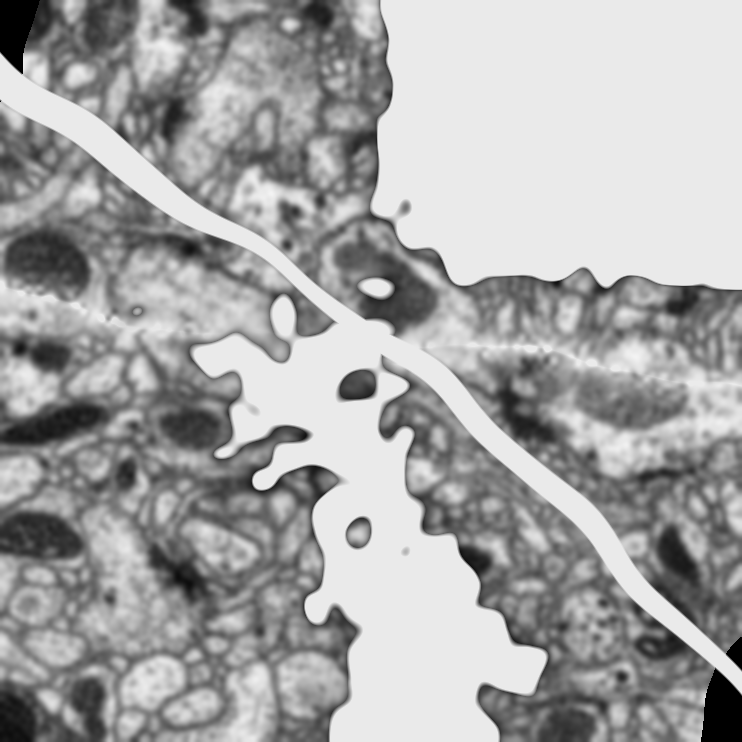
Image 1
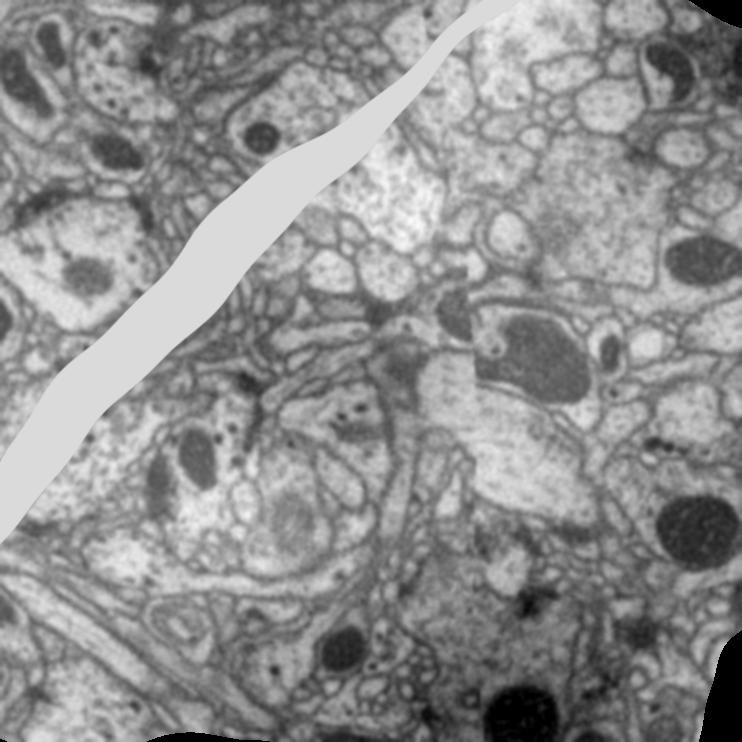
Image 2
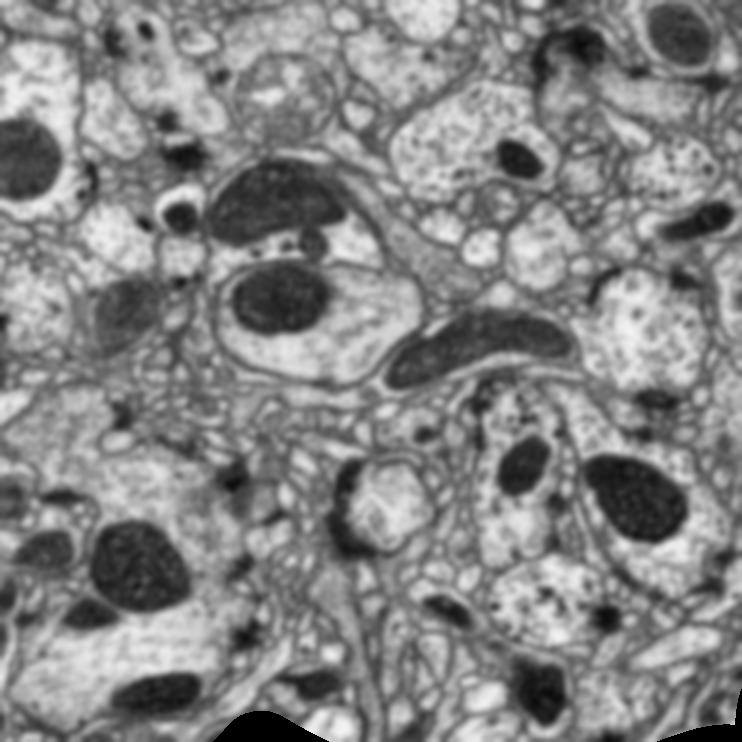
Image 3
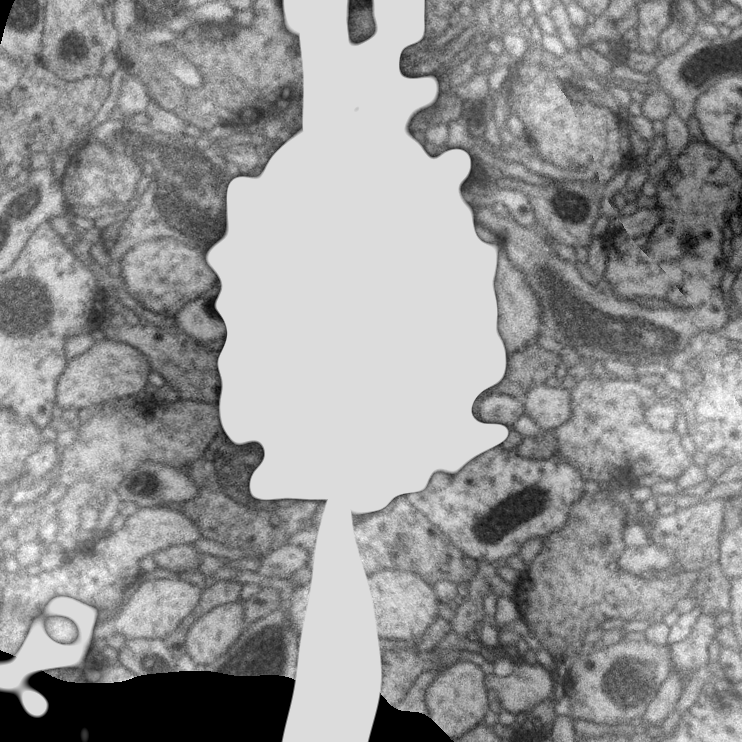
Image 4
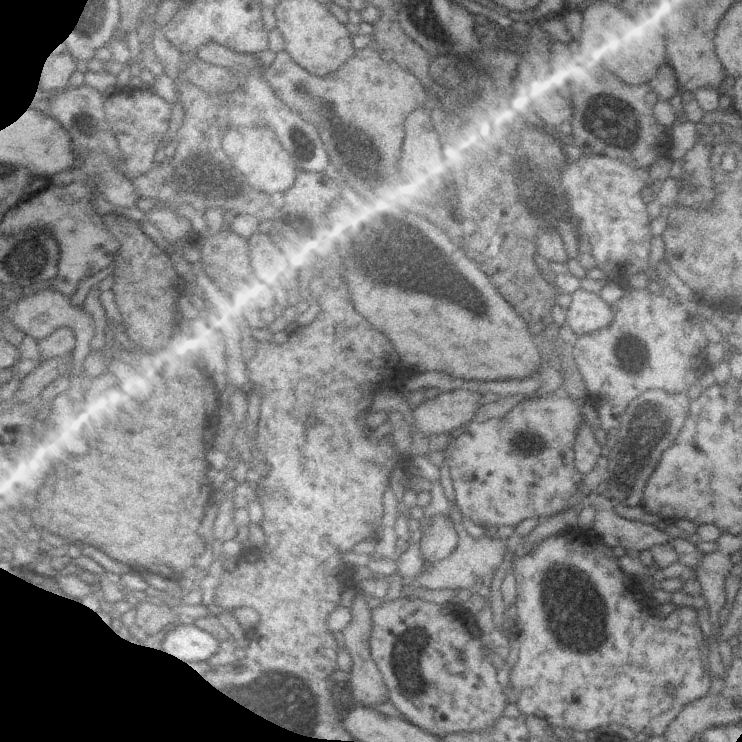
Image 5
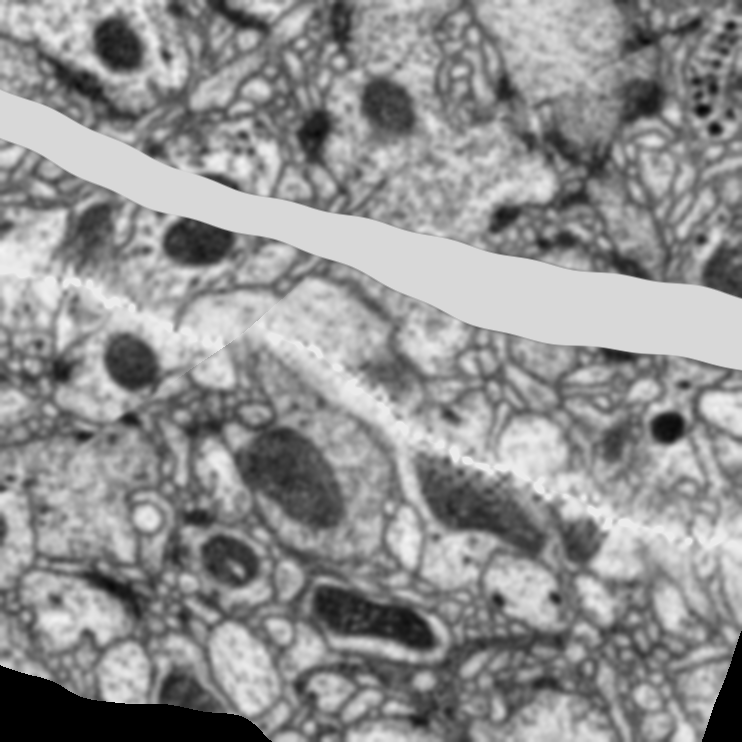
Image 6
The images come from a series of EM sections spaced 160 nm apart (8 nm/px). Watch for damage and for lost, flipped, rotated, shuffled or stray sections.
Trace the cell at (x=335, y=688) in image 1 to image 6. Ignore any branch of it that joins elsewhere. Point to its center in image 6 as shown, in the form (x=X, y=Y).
(x=242, y=666)

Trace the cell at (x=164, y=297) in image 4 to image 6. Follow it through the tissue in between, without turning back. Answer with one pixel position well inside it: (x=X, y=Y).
(x=531, y=444)

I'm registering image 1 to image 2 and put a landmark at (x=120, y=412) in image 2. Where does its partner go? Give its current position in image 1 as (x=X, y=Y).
(x=661, y=306)

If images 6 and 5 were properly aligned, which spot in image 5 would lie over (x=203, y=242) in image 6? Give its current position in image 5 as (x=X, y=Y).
(x=522, y=437)

